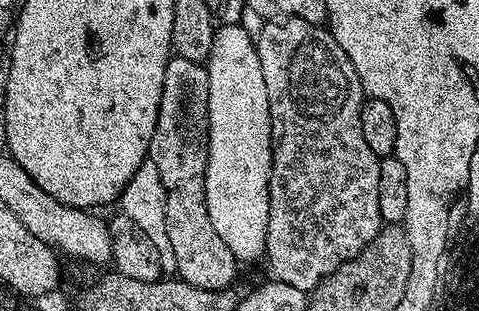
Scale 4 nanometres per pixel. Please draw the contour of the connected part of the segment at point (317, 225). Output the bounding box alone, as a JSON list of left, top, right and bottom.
[256,18,382,293]

